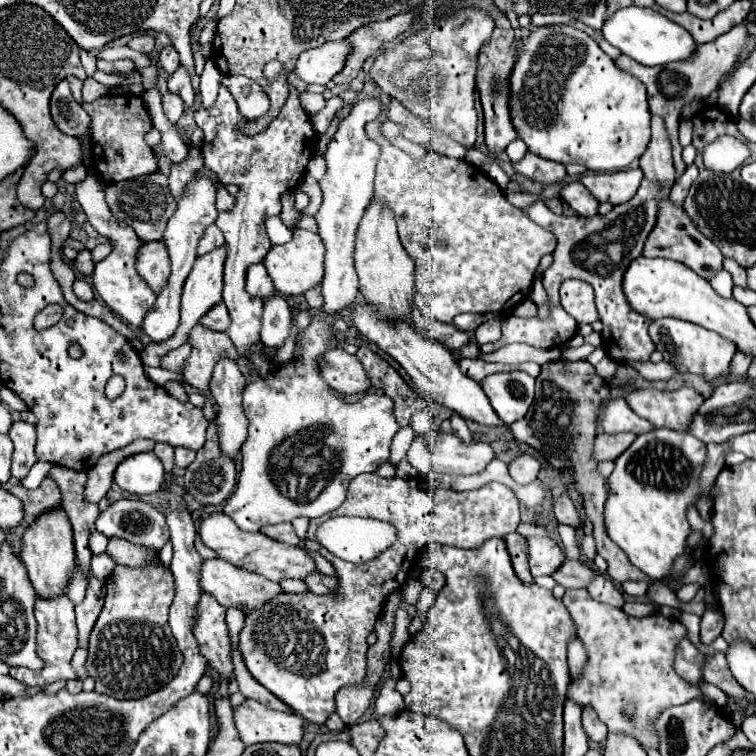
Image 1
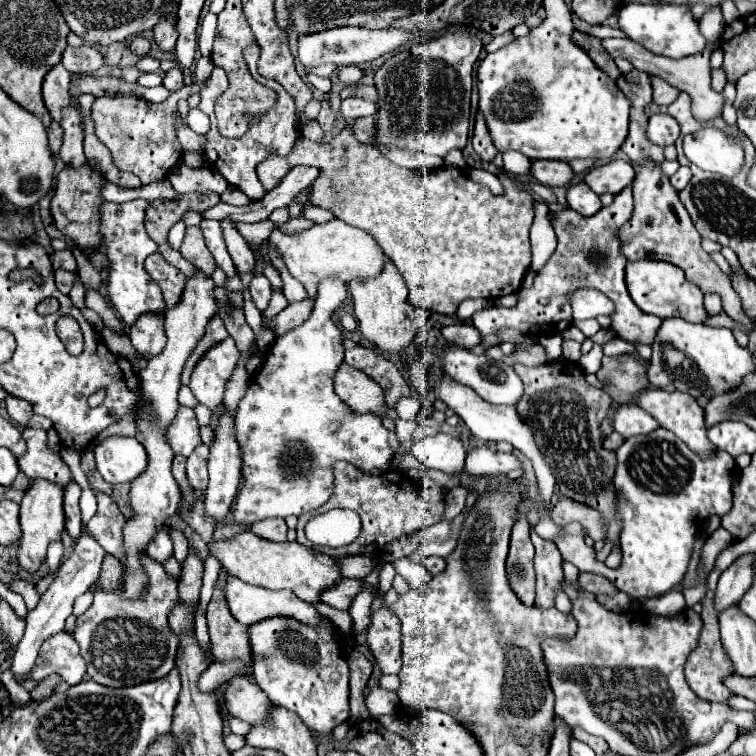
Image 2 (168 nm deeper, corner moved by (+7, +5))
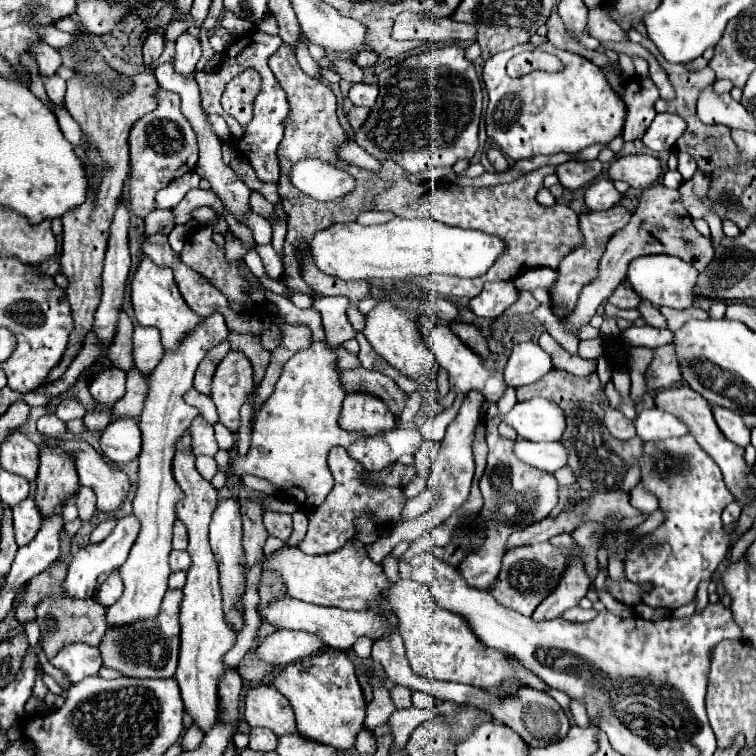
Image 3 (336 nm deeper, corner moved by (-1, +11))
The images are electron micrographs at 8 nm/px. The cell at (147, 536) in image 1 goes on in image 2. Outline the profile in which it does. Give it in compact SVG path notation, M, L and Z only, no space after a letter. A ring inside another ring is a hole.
M162 525L162 527L158 527L158 531L154 533L154 537L152 537L152 541L148 543L148 549L146 549L146 553L148 553L152 559L156 559L156 561L166 561L166 559L172 555L170 531L172 531L172 527Z

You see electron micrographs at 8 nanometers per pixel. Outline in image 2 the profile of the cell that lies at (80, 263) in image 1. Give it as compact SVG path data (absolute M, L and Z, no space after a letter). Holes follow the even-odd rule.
M66 249L66 251L56 251L50 259L52 259L54 269L76 271L76 259L74 259L74 255L72 255L72 251L70 251L70 249Z

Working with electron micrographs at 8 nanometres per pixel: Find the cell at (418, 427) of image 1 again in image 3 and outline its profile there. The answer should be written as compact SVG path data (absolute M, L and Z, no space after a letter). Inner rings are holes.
M356 367L340 371L340 385L346 393L368 393L382 399L396 421L400 421L400 413L404 409L404 391L390 377L378 371Z

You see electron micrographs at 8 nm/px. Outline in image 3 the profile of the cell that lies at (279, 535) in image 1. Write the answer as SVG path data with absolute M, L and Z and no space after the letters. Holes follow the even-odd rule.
M268 511L264 515L264 525L268 529L268 533L272 537L278 537L280 541L288 541L290 533L292 533L292 517L286 513L276 513L276 511Z

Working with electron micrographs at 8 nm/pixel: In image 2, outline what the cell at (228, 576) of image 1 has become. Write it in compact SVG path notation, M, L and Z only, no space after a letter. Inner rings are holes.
M228 575L226 577L226 585L224 585L224 597L226 597L226 603L230 607L230 613L244 625L252 625L260 619L266 619L266 617L272 617L272 615L292 615L296 619L300 619L302 623L310 623L310 625L316 625L318 623L318 611L308 605L306 601L298 599L292 591L284 589L284 591L274 591L274 589L266 589L266 587L256 587L256 585L248 585L240 579L236 579L234 575Z

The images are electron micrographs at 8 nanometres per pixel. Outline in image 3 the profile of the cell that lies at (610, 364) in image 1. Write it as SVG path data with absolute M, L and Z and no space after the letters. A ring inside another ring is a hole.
M664 345L656 349L654 361L650 363L650 371L654 373L650 391L662 389L662 387L672 387L674 383L682 381L682 371L680 371L680 361L676 357L674 345Z

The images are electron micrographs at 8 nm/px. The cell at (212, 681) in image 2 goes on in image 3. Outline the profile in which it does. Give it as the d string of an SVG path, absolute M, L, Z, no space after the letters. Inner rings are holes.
M278 629L260 643L256 657L266 663L288 665L304 657L312 657L322 649L326 649L326 643L314 633Z

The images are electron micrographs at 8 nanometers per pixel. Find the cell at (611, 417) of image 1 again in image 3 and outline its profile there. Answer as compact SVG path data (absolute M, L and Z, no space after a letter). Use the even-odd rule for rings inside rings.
M644 409L634 419L636 433L642 441L662 441L668 437L682 437L688 433L688 427L674 415L660 409Z

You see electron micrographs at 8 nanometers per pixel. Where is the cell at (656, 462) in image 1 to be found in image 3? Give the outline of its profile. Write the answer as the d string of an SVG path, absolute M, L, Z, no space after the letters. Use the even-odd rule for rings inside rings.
M690 433L668 441L646 443L640 457L640 469L642 483L658 495L666 519L628 553L624 571L632 583L652 583L652 589L642 595L646 605L678 609L696 599L698 585L712 577L728 553L730 535L720 515L734 497L722 479L720 467Z

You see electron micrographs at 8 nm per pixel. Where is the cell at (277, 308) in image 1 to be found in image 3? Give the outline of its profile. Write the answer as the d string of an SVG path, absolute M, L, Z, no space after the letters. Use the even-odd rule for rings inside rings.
M272 243L270 245L256 245L254 249L258 251L258 255L260 255L260 259L262 259L264 267L266 267L266 273L272 279L280 279L280 275L282 275L282 261L280 261L278 253L274 251Z

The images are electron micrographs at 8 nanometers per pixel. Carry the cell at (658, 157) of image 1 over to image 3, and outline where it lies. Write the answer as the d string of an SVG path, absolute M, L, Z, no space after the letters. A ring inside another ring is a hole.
M656 183L656 185L648 187L642 193L640 205L638 205L636 213L630 217L628 225L624 229L620 229L606 243L604 255L602 255L600 265L598 265L598 277L594 281L590 281L582 289L572 315L568 315L564 319L564 325L566 325L568 333L574 335L574 337L578 337L580 327L584 327L586 323L590 323L590 319L594 317L594 313L600 307L600 303L606 297L610 297L614 293L614 289L626 279L626 269L628 269L628 265L630 265L632 259L642 257L642 255L654 255L654 253L676 255L682 261L686 261L692 267L696 267L698 271L704 271L704 267L708 265L708 261L712 261L712 257L714 257L714 249L712 249L710 239L706 239L692 225L692 219L688 217L688 213L684 213L684 207L680 205L680 193L678 193L678 189L666 189L662 183Z

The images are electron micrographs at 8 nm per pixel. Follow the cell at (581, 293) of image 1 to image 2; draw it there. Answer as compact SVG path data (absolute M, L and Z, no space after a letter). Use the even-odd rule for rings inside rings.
M588 287L572 291L570 305L572 305L574 321L598 317L598 315L610 315L614 311L614 303L606 295Z

